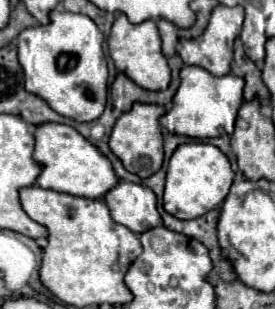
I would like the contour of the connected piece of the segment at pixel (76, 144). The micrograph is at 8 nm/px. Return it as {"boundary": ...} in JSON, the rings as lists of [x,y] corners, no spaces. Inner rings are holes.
{"boundary":[[[46,122],[36,128],[34,138],[36,138],[34,156],[44,166],[42,174],[36,180],[38,186],[50,188],[56,192],[64,192],[64,194],[72,194],[72,196],[100,200],[106,196],[108,190],[112,190],[112,186],[120,182],[120,178],[116,176],[112,168],[112,162],[72,126]]]}

